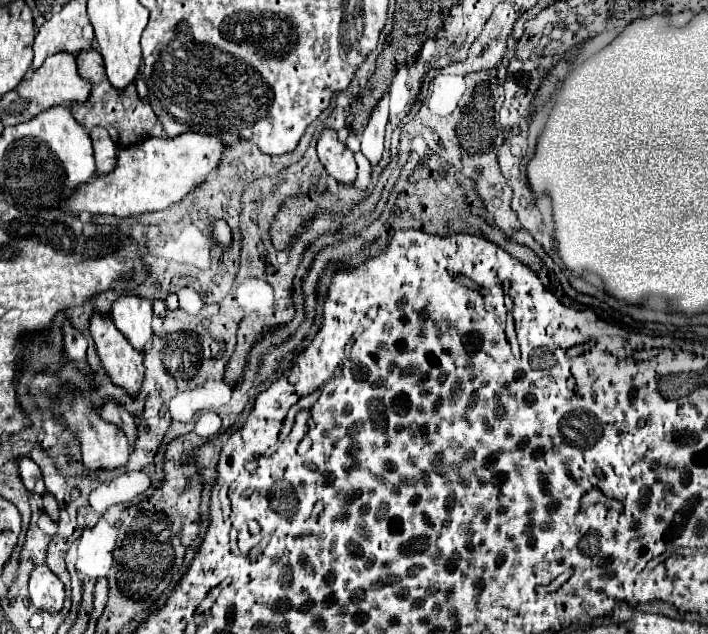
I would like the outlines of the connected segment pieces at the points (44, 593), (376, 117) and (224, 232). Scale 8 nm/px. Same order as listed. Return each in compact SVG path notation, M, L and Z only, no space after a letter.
M39 564L29 574L29 598L39 610L57 612L63 608L63 582L45 564Z
M389 92L383 94L383 98L379 100L377 108L369 118L369 124L361 132L361 150L371 164L377 164L383 154L383 136L385 136L387 116L389 116Z
M213 222L213 232L215 232L215 238L217 238L217 242L221 244L221 246L229 246L229 242L231 242L231 230L229 230L229 226L225 224L225 222Z

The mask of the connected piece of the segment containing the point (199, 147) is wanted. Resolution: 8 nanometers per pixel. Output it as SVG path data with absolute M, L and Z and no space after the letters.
M187 132L175 138L147 138L135 146L119 148L115 168L105 176L95 176L87 186L79 186L71 198L65 202L65 210L73 216L77 214L109 214L115 218L139 216L145 212L159 212L167 206L179 202L185 194L189 194L195 186L203 182L203 178L219 166L225 144L219 136Z

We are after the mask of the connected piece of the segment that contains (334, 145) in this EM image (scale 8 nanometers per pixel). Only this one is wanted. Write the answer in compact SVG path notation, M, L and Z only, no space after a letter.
M325 128L317 140L321 164L339 184L353 184L357 178L357 162L353 152L337 138L337 130Z

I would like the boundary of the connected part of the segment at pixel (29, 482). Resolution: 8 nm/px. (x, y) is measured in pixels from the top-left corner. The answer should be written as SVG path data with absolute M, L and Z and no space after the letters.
M29 456L19 458L19 474L21 474L21 480L23 480L23 484L29 492L33 492L33 494L43 494L45 492L41 468Z

